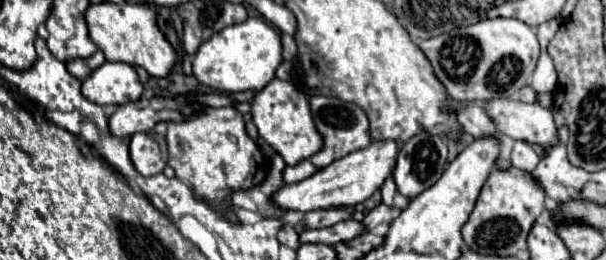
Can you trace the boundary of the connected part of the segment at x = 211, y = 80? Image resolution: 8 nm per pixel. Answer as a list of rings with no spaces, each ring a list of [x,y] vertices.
[[[250,17],[244,23],[226,27],[224,31],[204,41],[192,61],[192,69],[200,83],[222,93],[238,93],[238,91],[262,91],[276,77],[276,69],[280,67],[280,63],[282,63],[280,33],[274,31],[264,19]]]

